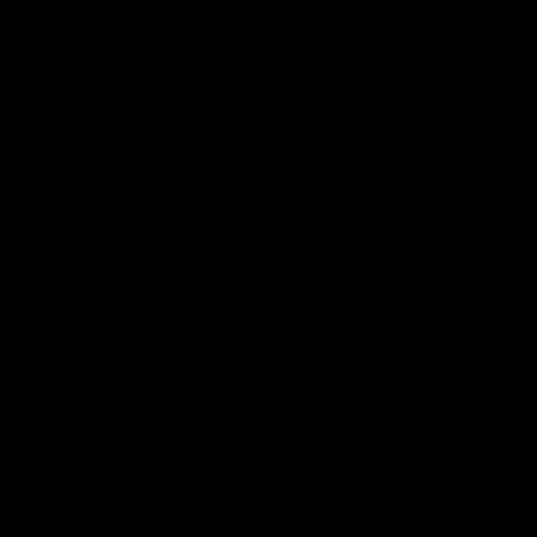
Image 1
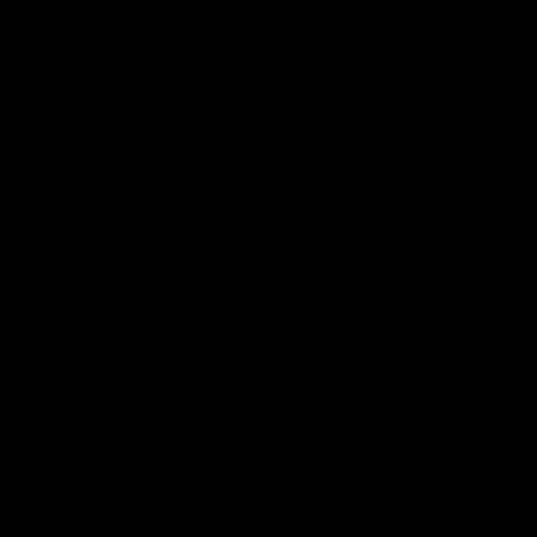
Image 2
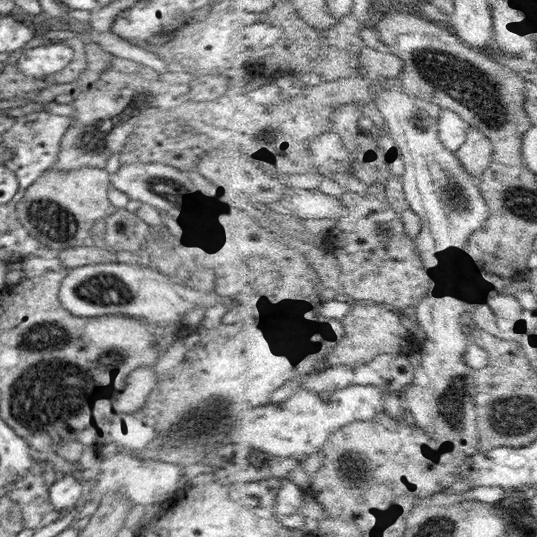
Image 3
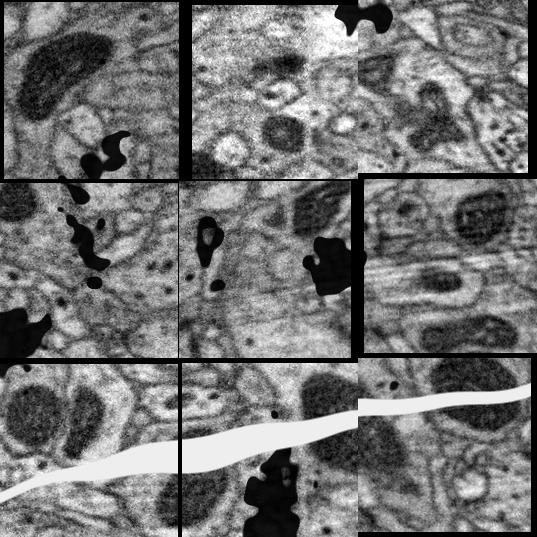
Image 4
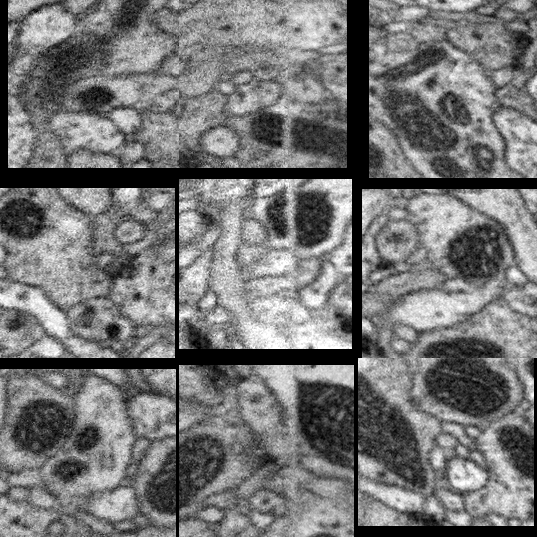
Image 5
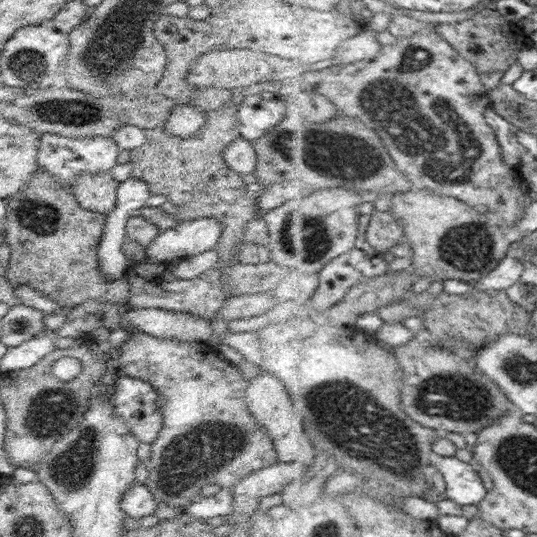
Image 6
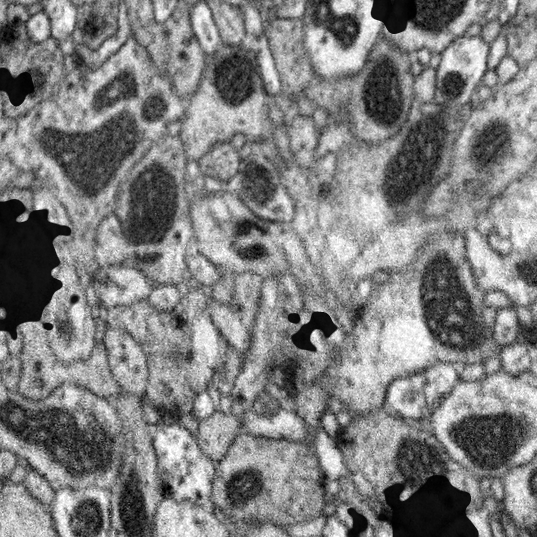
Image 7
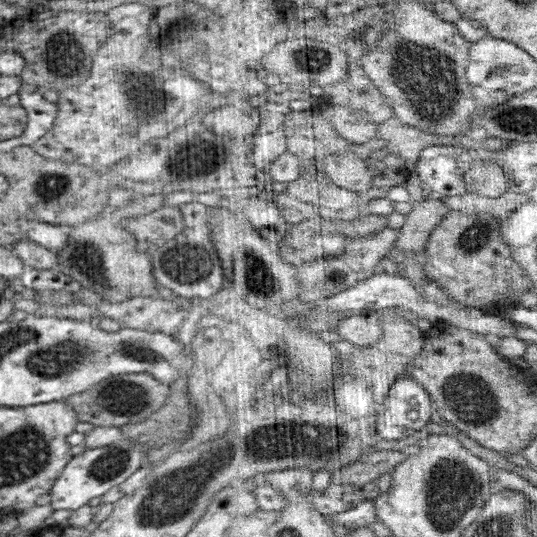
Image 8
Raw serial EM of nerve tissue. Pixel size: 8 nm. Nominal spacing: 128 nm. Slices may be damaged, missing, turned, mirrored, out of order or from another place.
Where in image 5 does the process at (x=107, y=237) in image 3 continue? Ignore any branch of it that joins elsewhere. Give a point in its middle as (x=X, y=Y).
(x=398, y=239)

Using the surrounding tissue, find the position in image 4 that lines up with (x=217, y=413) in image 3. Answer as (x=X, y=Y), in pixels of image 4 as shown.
(x=325, y=409)

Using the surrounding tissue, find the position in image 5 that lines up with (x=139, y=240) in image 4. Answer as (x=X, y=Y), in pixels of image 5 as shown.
(x=137, y=247)

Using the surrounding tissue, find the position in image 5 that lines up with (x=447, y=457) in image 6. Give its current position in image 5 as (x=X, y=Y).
(x=444, y=446)

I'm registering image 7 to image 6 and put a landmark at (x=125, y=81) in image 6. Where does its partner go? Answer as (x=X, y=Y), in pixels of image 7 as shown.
(x=92, y=426)

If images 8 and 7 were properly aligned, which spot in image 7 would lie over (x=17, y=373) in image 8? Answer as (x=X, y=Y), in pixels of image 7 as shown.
(x=351, y=9)

